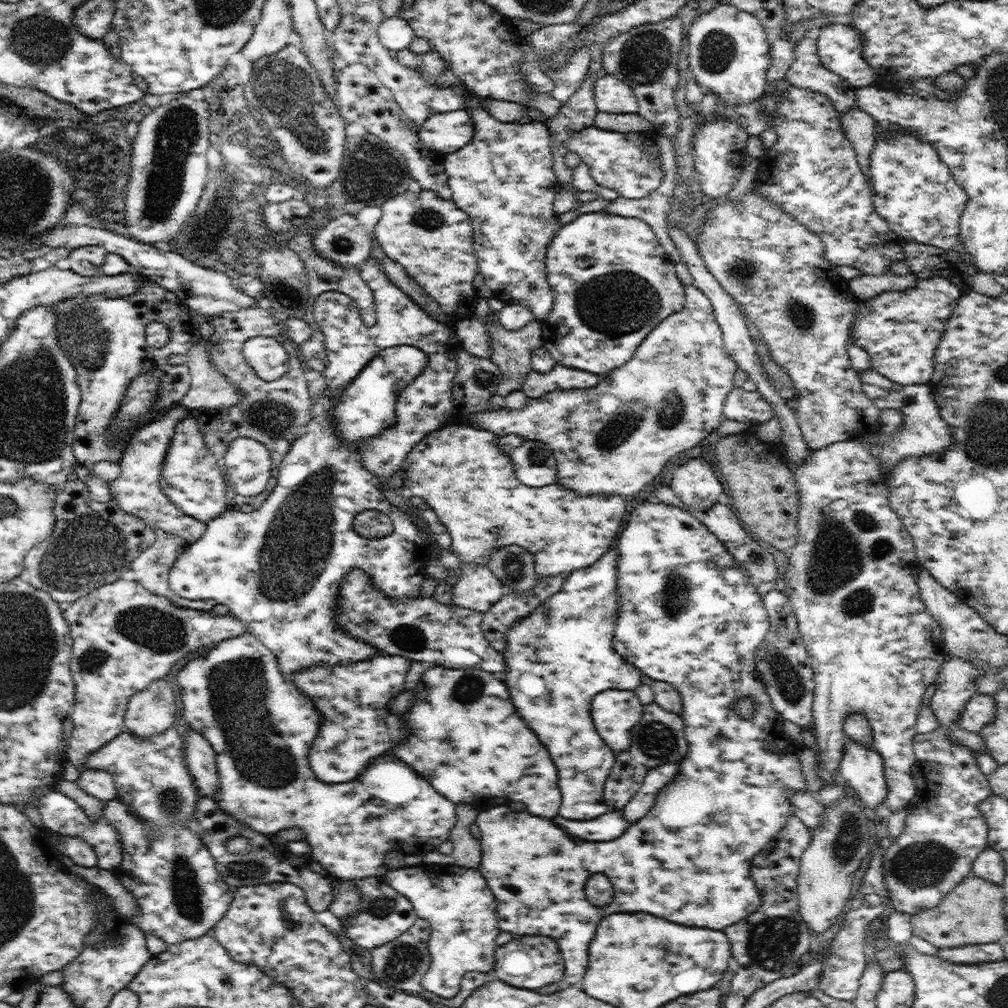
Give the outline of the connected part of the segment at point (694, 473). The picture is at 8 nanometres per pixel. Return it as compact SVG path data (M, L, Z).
M692 458L674 470L669 486L687 509L706 512L717 503L725 488L714 471L704 458Z

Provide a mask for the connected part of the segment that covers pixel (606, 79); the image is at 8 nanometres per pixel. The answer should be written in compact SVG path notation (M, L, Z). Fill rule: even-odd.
M608 73L596 79L595 101L599 111L612 114L636 113L639 109L634 89Z

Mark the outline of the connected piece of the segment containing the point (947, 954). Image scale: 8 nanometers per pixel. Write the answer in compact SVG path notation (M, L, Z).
M1002 942L942 947L939 948L937 955L942 960L958 964L991 963L1006 959Z

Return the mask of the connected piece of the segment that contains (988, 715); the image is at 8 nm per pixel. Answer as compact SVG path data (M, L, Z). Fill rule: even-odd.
M977 693L964 708L956 727L980 734L988 723L994 721L994 713L996 713L995 698L992 695Z

